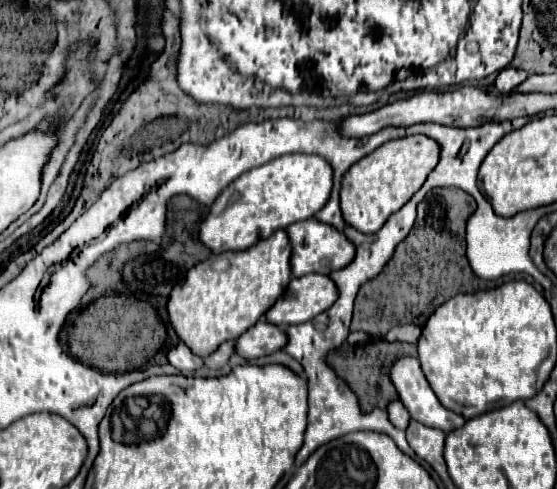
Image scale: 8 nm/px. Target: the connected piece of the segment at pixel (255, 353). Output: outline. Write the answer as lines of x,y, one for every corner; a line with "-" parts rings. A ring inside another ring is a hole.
259,320
255,328
249,328
247,332
243,332
243,336
239,336
239,340
235,340
235,352
245,360
253,360
277,352
285,344
287,344
287,336
281,328
267,324
265,320

